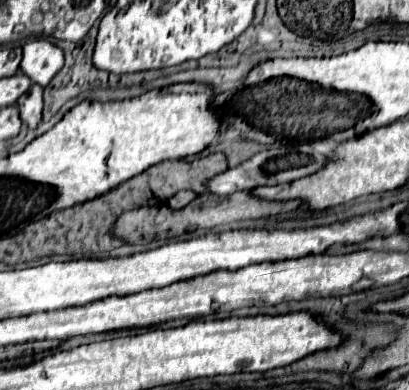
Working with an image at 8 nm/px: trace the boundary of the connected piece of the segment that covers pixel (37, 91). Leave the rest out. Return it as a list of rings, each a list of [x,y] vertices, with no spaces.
[[[33,84],[29,88],[29,92],[25,92],[19,100],[17,100],[19,112],[21,112],[21,120],[29,126],[35,128],[41,120],[41,108],[43,108],[43,86]]]

